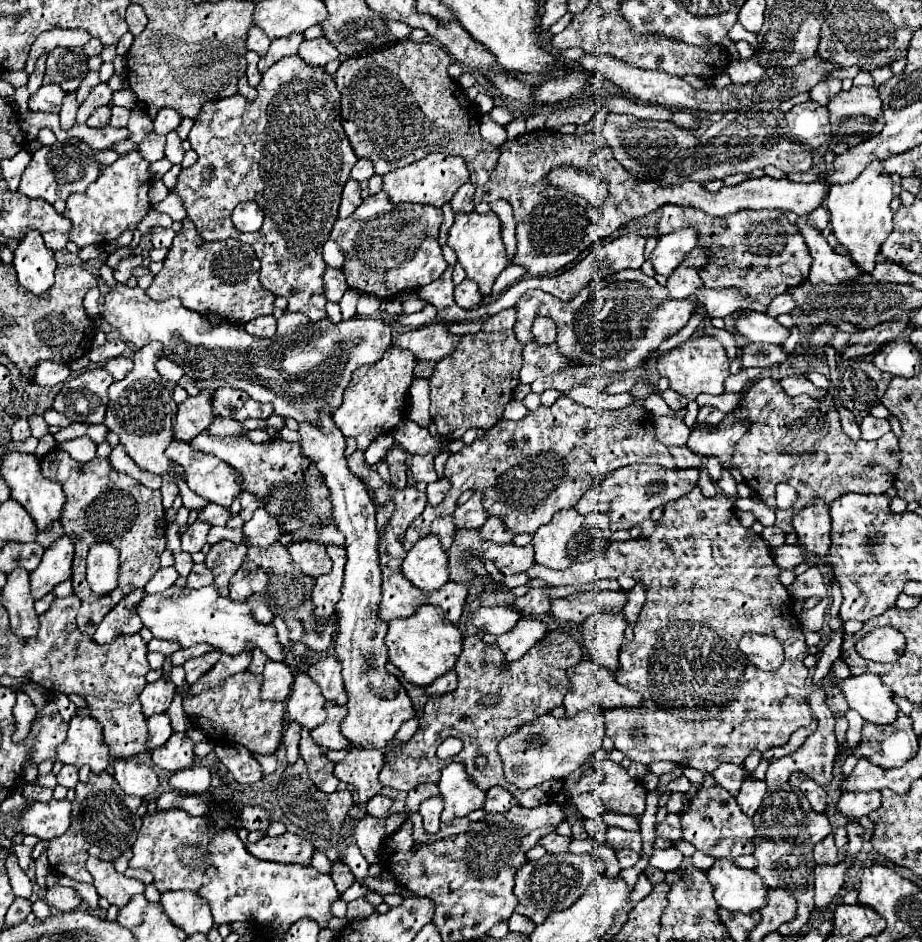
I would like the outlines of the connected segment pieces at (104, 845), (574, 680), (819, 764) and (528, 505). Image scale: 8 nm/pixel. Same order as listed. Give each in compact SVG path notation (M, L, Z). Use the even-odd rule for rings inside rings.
M108 772L92 774L88 784L78 782L76 798L72 802L72 812L70 812L72 824L62 836L50 840L50 844L70 844L70 846L52 846L48 850L48 860L50 860L52 870L56 874L64 874L78 882L92 882L90 874L84 868L86 856L92 854L92 856L98 856L100 860L114 862L122 852L130 850L142 826L142 820L136 814L140 804L142 800L136 796L124 794L118 782ZM104 798L106 798L106 812L104 812Z
M584 658L576 666L572 666L568 670L568 680L570 680L570 690L564 698L564 708L566 708L568 718L576 716L580 710L586 710L590 706L600 706L601 704L601 708L608 710L623 706L639 707L643 701L638 692L624 688L620 684L614 684L612 674L600 662L594 662L594 658Z
M812 688L810 708L812 708L812 716L818 720L818 728L816 728L816 732L812 736L808 736L808 740L804 742L802 748L798 748L794 754L784 756L784 758L780 758L780 760L776 760L776 762L772 762L768 766L766 778L764 778L768 788L788 782L790 774L794 774L794 772L806 774L808 778L812 778L820 786L828 786L832 782L832 768L834 768L834 756L836 756L836 750L838 750L838 742L836 742L836 736L834 736L834 716L830 714L824 698L826 698L826 694L822 690Z
M636 386L634 396L638 398L636 404L612 412L596 412L592 408L576 404L574 400L560 395L554 402L554 408L544 408L540 406L534 412L528 412L524 420L510 422L510 420L500 420L494 428L488 430L488 434L480 440L474 440L470 446L464 446L460 452L450 454L446 462L446 478L452 482L452 488L446 495L446 498L438 506L426 505L423 513L408 526L406 538L404 538L404 548L410 550L420 536L426 536L426 530L429 533L430 525L438 516L451 515L457 506L457 499L461 493L470 488L470 490L486 490L486 510L490 510L492 516L500 516L506 524L508 530L520 534L520 532L536 532L542 524L548 524L556 512L562 508L576 506L582 494L590 488L600 484L610 472L630 466L634 462L648 462L648 464L658 464L662 468L676 468L676 462L672 454L668 452L666 446L662 446L654 438L654 424L650 424L650 414L640 406L642 398L650 394L646 386Z

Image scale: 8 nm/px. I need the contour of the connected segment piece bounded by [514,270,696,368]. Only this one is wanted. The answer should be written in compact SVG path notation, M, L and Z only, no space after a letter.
M622 270L610 280L590 282L586 290L582 290L570 302L558 302L552 294L542 290L530 290L526 298L520 298L515 305L517 309L514 332L521 344L529 343L533 320L536 316L546 316L556 324L556 344L568 358L580 360L582 364L596 364L596 358L604 358L604 362L614 360L618 366L636 368L642 358L664 342L664 336L654 336L646 332L644 338L634 338L632 334L640 334L644 330L660 330L668 336L682 330L696 304L692 300L674 300L668 296L668 290L660 286L654 278L642 274L642 270Z

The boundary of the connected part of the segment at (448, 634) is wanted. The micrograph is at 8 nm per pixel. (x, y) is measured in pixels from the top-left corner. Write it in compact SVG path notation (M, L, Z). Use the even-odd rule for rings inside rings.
M422 606L410 618L388 622L386 646L390 662L408 682L416 686L430 686L436 678L454 670L454 664L462 652L462 634L452 622L446 622L444 612L438 610L438 606Z

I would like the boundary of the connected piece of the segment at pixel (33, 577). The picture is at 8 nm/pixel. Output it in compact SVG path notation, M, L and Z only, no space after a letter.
M58 538L42 556L40 566L30 574L32 596L36 600L44 598L58 586L60 582L72 576L72 556L74 556L74 542L68 538Z

